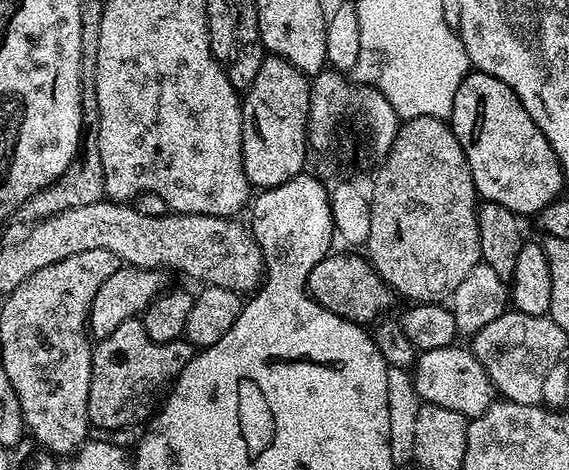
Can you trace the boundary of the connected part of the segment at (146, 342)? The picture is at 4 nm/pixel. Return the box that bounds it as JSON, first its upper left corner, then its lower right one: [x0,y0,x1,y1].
[89,319,194,428]

